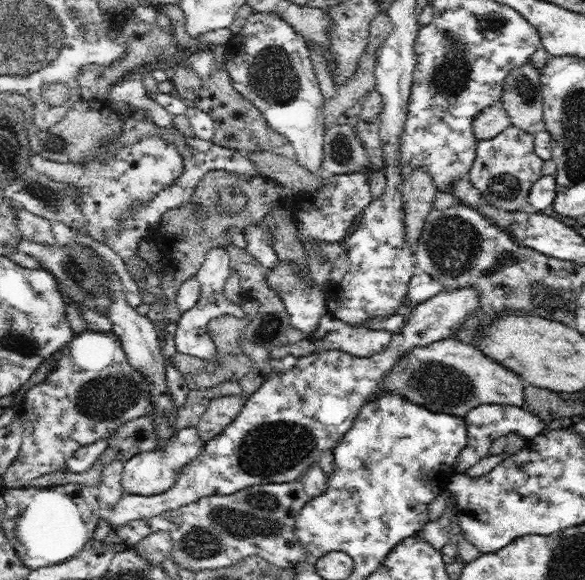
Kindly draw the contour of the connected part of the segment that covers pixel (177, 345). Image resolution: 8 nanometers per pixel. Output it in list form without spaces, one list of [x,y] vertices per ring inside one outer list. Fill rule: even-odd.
[[[213,248],[205,256],[205,260],[195,276],[200,284],[199,300],[191,310],[187,310],[187,312],[182,313],[180,316],[177,322],[176,333],[170,342],[170,351],[179,351],[179,353],[197,356],[197,358],[216,360],[217,355],[215,355],[215,352],[217,350],[215,349],[213,339],[209,335],[208,322],[223,314],[233,315],[239,318],[245,314],[240,304],[231,302],[231,300],[225,297],[225,293],[223,293],[223,286],[225,286],[225,282],[227,282],[231,271],[230,256],[226,248]]]

